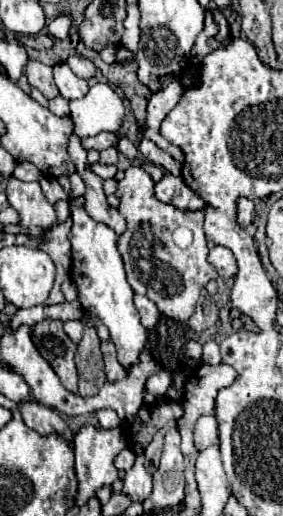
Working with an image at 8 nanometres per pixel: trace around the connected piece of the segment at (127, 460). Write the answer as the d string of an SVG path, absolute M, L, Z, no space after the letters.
M124 449L124 451L118 453L114 465L116 465L118 469L122 469L122 471L128 471L128 469L134 465L134 459L136 459L136 455L134 455L130 449Z

